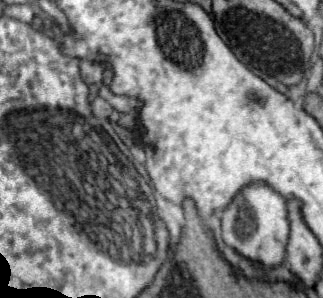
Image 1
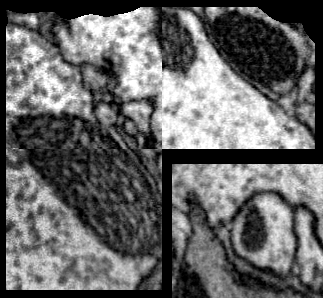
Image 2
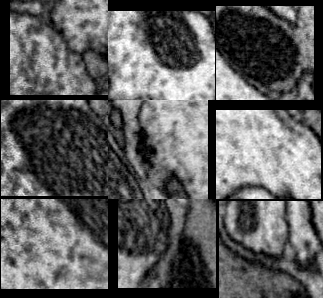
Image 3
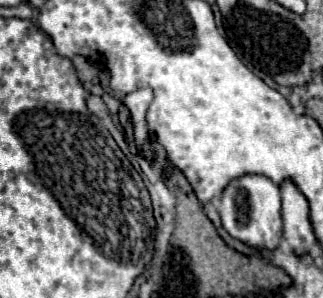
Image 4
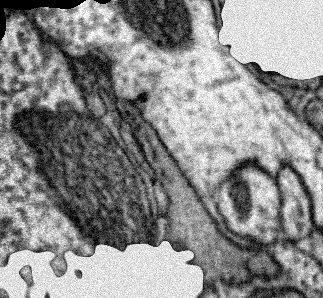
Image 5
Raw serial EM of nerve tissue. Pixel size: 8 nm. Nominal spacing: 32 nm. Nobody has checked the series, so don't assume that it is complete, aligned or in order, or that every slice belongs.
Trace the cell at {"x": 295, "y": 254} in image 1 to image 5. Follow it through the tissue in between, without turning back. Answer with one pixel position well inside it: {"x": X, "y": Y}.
{"x": 296, "y": 220}

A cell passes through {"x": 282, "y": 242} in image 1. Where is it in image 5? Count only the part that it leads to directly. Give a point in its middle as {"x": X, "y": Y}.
{"x": 250, "y": 201}

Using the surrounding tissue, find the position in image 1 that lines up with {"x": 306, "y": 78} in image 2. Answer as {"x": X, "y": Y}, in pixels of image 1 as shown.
{"x": 314, "y": 71}

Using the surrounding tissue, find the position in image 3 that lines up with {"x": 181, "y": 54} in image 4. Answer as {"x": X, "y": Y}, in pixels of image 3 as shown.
{"x": 180, "y": 65}

